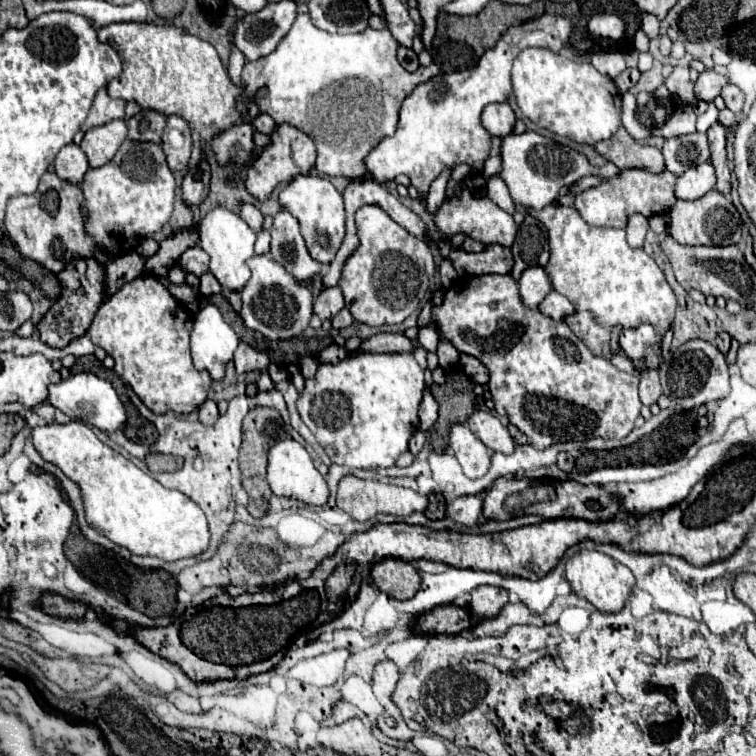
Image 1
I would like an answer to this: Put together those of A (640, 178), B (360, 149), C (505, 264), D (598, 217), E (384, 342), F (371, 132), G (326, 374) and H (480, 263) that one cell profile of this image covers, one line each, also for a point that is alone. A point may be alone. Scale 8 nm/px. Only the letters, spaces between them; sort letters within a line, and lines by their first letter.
A D
B F
C H
E
G

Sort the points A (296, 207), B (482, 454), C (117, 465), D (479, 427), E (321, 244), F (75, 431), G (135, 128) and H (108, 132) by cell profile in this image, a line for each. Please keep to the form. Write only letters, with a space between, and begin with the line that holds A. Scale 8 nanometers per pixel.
A E
B
C F
D
G
H

